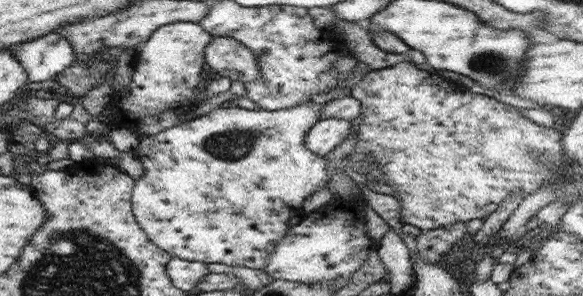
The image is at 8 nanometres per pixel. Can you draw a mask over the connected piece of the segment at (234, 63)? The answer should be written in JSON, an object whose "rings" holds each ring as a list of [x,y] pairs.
{"rings":[[[212,36],[204,50],[205,62],[220,75],[231,81],[246,83],[260,76],[254,53],[243,43],[226,36]]]}

